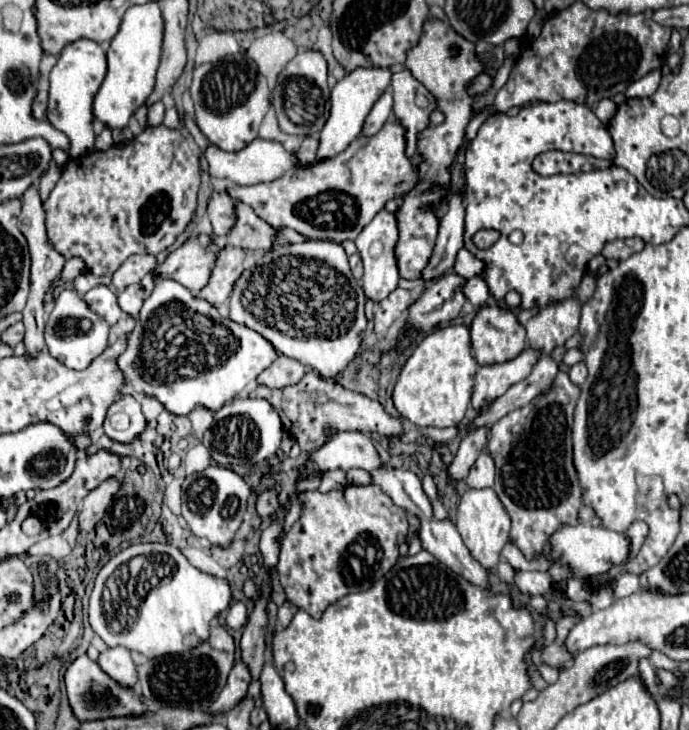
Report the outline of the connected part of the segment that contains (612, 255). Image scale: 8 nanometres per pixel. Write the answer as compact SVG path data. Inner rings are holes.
M631 237L631 239L615 239L615 241L609 241L601 255L605 259L627 259L631 253L637 253L639 249L643 249L643 239L639 237Z

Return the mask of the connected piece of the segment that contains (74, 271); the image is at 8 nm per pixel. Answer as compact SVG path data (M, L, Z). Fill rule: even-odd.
M71 257L67 263L65 263L65 267L63 267L63 273L61 273L61 279L57 281L57 285L61 285L61 283L65 283L65 281L69 281L69 279L75 279L79 273L83 273L85 271L85 261L81 259L81 257Z

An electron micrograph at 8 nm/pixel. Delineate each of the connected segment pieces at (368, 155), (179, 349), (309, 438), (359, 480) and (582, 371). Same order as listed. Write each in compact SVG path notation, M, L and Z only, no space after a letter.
M391 119L381 127L379 133L371 137L359 135L343 153L339 153L333 159L323 159L309 167L295 165L293 169L289 169L283 177L275 181L257 183L249 187L233 187L229 189L229 195L233 199L239 199L251 205L255 213L259 213L259 217L263 217L273 227L287 225L311 239L331 239L337 243L347 241L347 239L355 241L357 235L371 223L371 219L385 207L387 201L409 193L419 183L419 175L415 167L411 165L409 157L405 155L405 147L407 147L405 127L401 125L399 119Z
M167 279L155 281L155 289L137 315L137 323L129 333L127 347L117 359L117 367L123 373L125 383L131 385L135 393L157 399L173 415L189 415L197 405L203 405L209 411L221 409L229 399L239 395L249 381L257 379L257 375L265 371L275 357L277 351L273 345L257 331L221 317L209 301L195 297L187 287Z
M309 371L299 383L283 387L283 389L271 389L265 385L257 385L249 397L261 397L267 399L277 411L279 417L285 423L285 429L295 435L295 441L299 443L301 451L315 451L327 441L327 431L361 431L361 433L379 433L379 435L397 435L401 431L401 425L397 419L389 417L379 401L373 401L365 395L353 393L343 389L335 381L321 379L317 373Z
M349 469L347 471L347 485L369 485L371 477L367 477L367 473L363 473L361 469Z
M583 361L575 363L573 367L569 367L569 379L571 379L575 385L583 385L583 381L587 379L587 367L583 365Z

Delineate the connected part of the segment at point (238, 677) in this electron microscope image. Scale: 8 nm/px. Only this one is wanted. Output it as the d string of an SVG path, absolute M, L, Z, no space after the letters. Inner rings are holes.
M243 661L235 663L235 667L231 669L231 675L227 679L227 685L223 689L223 693L219 695L219 699L209 707L211 713L227 713L229 709L233 709L245 695L247 689L251 685L251 671L249 665L245 665Z

